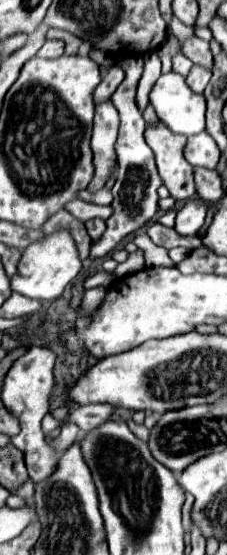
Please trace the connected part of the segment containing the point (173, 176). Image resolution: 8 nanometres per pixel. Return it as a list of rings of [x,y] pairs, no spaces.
[[[158,123],[146,127],[146,143],[156,155],[156,165],[162,183],[168,187],[176,201],[186,201],[196,195],[194,167],[184,159],[186,137],[172,133],[166,125]]]

